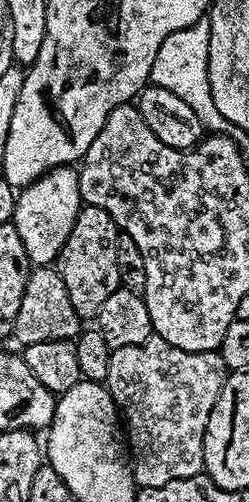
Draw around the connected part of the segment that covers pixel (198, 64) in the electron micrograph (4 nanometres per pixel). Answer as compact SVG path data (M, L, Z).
M207 18L194 22L194 26L186 26L166 42L162 42L162 50L158 50L158 55L152 67L151 83L162 86L162 90L174 90L194 114L202 122L202 126L209 133L224 134L229 131L230 125L222 114L218 114L218 106L214 106L214 94L210 94L210 78L208 77L208 47L210 46L210 22Z

